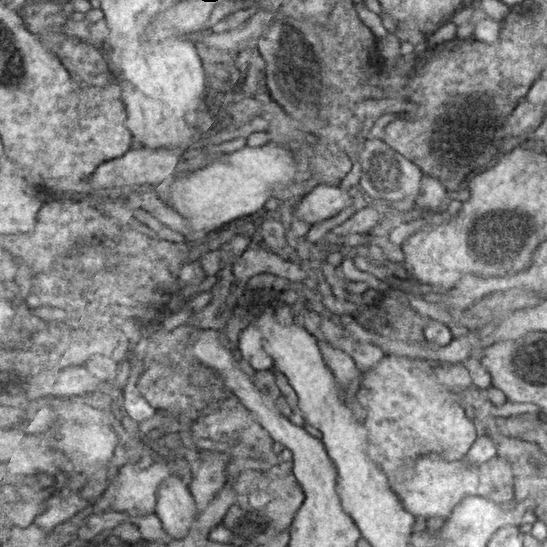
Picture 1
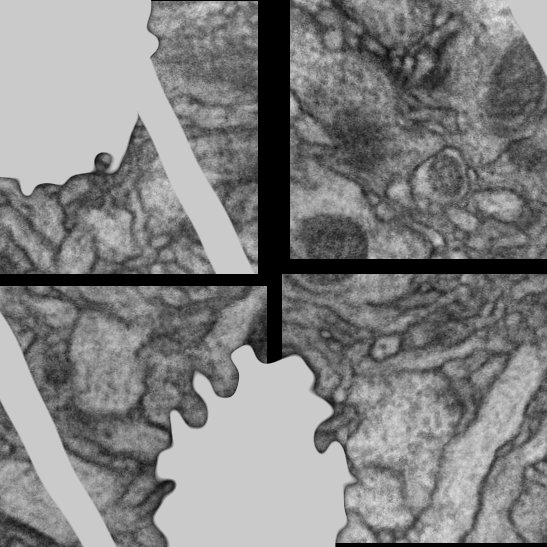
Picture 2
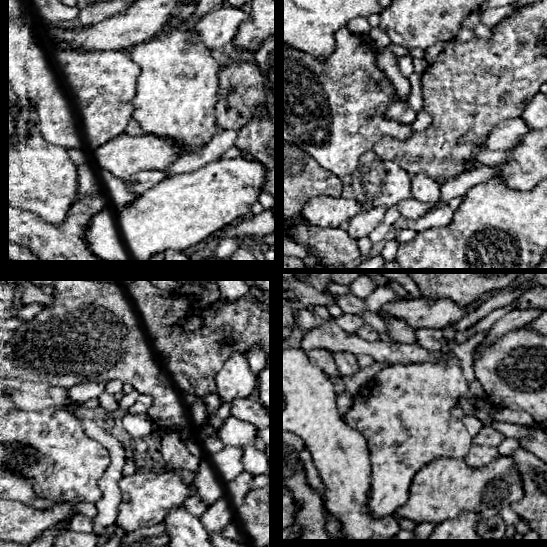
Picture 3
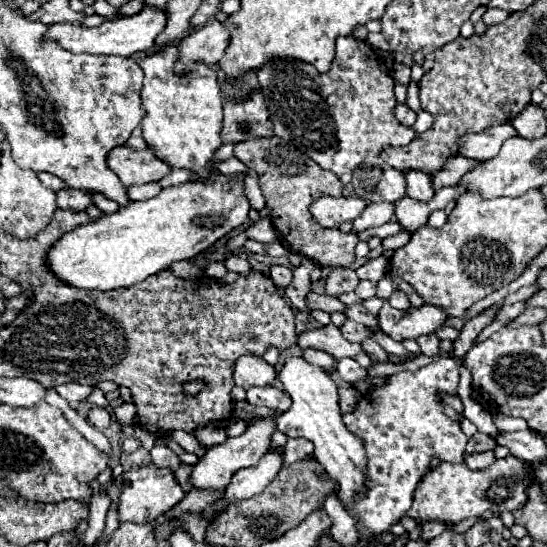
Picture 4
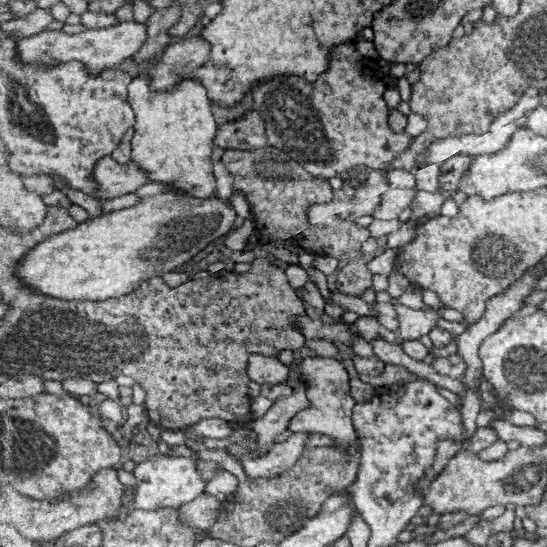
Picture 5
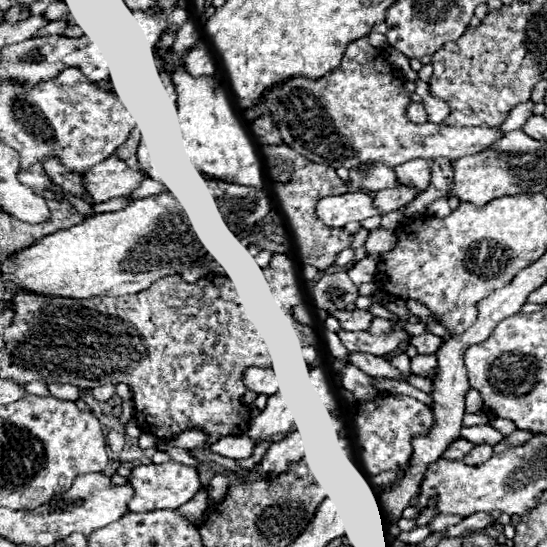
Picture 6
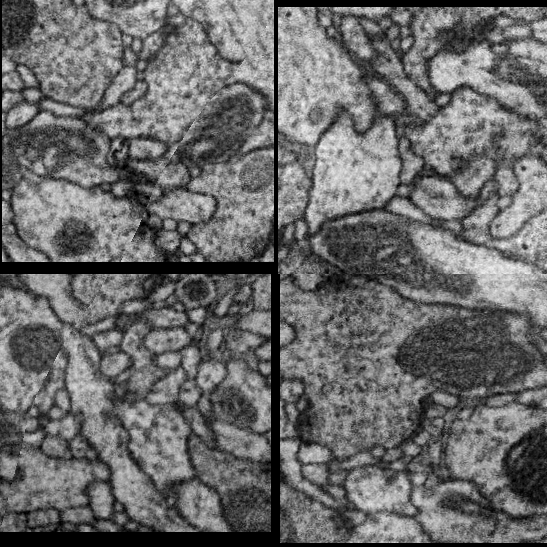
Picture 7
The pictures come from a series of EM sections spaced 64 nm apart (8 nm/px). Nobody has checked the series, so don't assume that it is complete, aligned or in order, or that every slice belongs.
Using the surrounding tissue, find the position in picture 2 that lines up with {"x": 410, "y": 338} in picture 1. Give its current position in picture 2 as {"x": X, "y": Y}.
{"x": 413, "y": 353}

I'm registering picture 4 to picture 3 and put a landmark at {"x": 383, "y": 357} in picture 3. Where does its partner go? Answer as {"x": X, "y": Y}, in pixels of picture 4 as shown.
{"x": 382, "y": 362}

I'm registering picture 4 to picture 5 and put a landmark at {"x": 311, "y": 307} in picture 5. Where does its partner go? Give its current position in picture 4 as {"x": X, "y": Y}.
{"x": 299, "y": 313}

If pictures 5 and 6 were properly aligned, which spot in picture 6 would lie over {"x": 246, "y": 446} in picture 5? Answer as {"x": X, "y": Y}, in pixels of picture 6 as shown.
{"x": 236, "y": 453}

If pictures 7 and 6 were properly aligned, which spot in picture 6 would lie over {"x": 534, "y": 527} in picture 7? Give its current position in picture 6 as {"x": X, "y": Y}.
{"x": 12, "y": 522}

